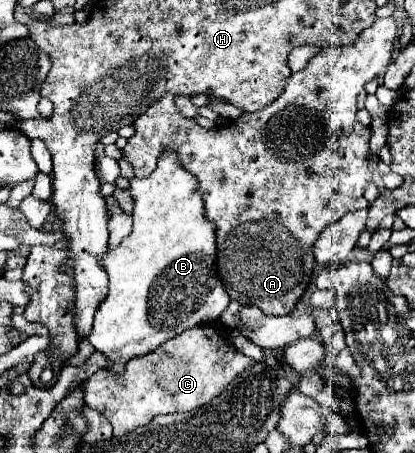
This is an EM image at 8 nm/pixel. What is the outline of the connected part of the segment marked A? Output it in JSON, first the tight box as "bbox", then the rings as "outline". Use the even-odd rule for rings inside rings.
{"bbox":[122,17,398,315],"outline":[[[394,17],[376,19],[376,23],[364,29],[350,45],[326,47],[310,59],[304,71],[292,73],[284,93],[276,101],[212,131],[206,131],[194,119],[182,117],[172,93],[150,105],[146,113],[134,121],[136,135],[128,139],[122,151],[124,159],[134,169],[134,177],[148,177],[158,157],[166,151],[176,151],[182,167],[198,177],[206,215],[216,225],[218,275],[230,299],[240,305],[248,301],[248,305],[256,305],[266,315],[288,315],[310,283],[314,269],[312,247],[320,231],[348,211],[369,209],[364,191],[372,183],[372,163],[368,159],[372,131],[356,119],[356,97],[370,79],[382,75],[388,67],[396,49],[396,35],[398,23]]]}

